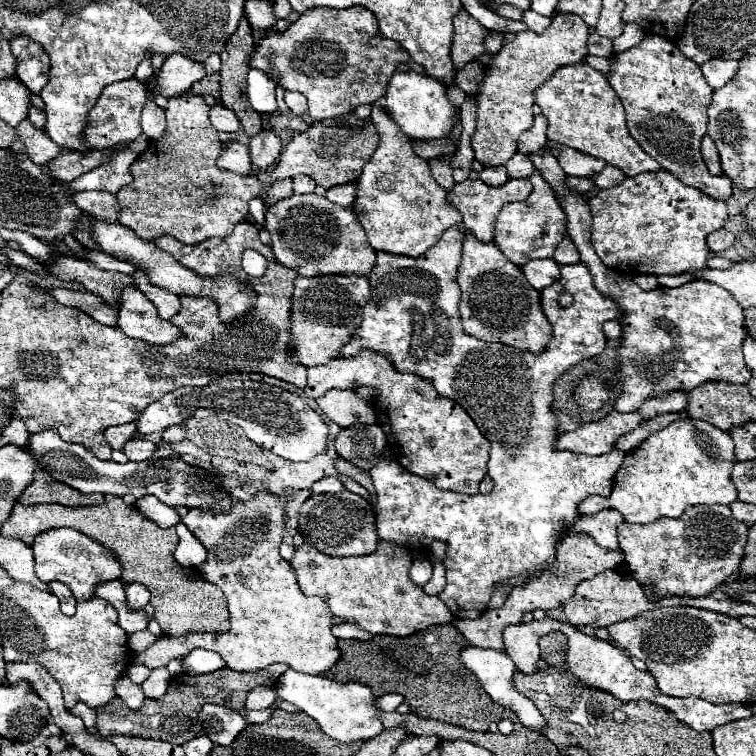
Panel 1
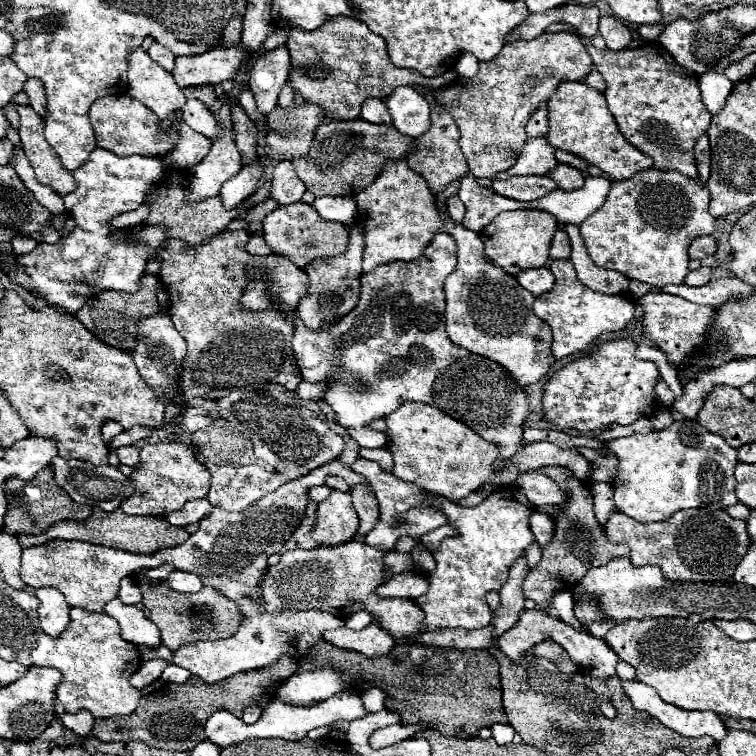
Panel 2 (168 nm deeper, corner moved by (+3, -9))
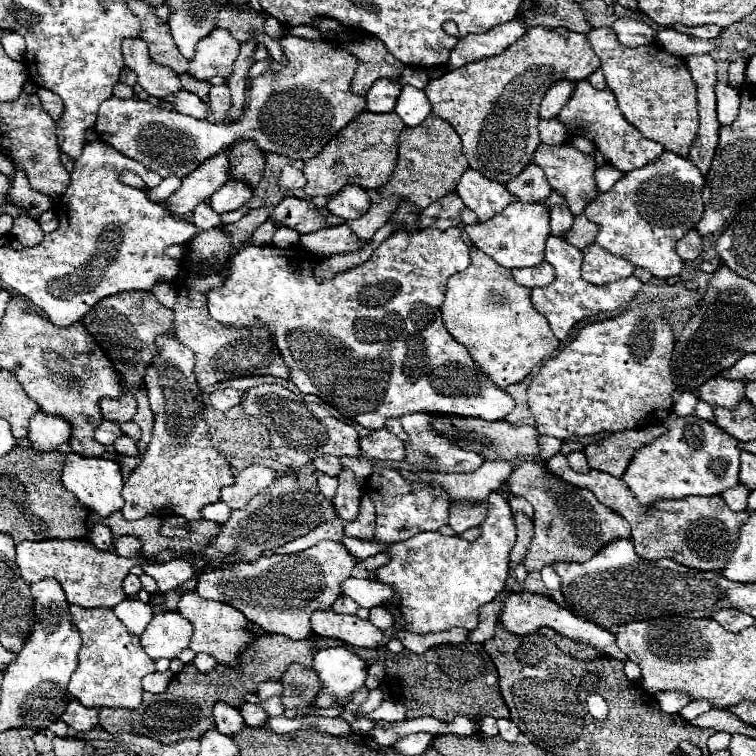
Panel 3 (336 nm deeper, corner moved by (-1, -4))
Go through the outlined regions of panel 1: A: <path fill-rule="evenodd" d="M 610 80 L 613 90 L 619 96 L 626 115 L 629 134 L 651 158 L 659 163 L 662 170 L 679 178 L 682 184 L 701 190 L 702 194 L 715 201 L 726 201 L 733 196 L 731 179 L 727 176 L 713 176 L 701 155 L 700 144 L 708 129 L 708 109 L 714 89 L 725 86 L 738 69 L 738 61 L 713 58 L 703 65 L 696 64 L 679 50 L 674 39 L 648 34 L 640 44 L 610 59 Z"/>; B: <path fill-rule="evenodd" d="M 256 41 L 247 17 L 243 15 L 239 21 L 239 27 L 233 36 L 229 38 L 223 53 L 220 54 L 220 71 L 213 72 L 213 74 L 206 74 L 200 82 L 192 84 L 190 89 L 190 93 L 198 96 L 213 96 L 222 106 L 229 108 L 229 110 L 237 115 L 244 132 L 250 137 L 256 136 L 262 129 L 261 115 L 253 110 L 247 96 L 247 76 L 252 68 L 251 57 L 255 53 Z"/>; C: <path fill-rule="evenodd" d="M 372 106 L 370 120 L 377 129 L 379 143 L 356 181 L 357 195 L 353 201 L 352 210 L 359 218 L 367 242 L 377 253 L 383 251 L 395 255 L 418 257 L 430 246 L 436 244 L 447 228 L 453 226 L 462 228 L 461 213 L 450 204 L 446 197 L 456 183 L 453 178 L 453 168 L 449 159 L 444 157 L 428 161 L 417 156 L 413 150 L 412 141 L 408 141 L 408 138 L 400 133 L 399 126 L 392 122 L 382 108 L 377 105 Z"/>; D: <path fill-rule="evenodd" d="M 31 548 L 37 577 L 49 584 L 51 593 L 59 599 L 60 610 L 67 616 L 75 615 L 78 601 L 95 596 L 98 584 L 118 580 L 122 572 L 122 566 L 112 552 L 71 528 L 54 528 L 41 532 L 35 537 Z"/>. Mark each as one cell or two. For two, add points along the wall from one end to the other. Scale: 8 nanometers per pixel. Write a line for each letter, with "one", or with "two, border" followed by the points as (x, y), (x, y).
A: two, border (700, 65), (704, 79), (713, 89)
B: two, border (219, 72), (219, 87), (219, 101)
C: two, border (428, 161), (427, 165), (432, 177), (448, 192)
D: two, border (49, 584), (53, 580), (62, 581), (70, 589), (77, 601)

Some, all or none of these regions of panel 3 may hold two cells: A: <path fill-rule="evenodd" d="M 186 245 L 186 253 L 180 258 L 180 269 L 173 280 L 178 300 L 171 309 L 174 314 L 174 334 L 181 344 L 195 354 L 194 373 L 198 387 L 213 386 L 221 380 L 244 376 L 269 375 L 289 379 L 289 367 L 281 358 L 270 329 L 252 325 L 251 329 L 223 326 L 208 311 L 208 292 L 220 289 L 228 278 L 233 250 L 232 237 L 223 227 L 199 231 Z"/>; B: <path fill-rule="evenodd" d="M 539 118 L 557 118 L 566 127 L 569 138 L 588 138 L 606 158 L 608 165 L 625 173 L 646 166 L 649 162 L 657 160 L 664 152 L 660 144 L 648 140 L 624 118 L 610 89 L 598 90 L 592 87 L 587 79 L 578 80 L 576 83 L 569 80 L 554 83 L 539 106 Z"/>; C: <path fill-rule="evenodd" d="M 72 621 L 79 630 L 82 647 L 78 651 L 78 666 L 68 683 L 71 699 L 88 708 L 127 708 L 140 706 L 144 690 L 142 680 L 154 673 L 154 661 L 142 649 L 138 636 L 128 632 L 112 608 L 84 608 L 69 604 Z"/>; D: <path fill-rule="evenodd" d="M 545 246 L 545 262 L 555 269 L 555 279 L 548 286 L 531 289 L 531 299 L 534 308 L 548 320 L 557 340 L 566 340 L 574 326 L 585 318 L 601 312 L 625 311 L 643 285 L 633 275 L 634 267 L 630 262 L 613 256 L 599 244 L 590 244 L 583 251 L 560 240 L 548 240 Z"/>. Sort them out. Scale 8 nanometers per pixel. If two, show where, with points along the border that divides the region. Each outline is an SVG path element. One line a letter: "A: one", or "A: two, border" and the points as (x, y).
A: one
B: two, border (575, 83), (573, 90), (557, 114), (557, 117)
C: one
D: two, border (581, 251), (580, 275), (591, 283), (601, 285), (632, 275)

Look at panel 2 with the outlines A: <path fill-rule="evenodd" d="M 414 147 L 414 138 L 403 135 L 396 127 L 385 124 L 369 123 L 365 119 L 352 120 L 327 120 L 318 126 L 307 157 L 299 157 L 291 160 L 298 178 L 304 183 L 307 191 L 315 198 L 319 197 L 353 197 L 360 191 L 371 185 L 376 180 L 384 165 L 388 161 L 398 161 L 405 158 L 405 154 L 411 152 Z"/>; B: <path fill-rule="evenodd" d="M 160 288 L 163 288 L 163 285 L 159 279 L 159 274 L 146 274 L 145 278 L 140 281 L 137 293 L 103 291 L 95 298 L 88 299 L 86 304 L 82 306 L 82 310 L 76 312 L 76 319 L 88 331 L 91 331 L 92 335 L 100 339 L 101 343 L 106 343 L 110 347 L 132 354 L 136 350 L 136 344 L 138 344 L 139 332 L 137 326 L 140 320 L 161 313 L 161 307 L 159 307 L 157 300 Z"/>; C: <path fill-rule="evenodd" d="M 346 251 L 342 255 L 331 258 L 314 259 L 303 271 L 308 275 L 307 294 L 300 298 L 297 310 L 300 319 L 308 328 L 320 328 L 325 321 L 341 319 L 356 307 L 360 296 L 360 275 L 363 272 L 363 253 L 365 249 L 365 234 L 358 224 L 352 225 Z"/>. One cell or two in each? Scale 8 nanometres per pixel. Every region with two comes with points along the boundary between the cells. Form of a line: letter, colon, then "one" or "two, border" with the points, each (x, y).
A: one
B: one
C: one

